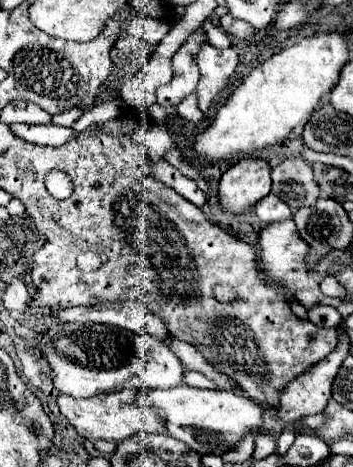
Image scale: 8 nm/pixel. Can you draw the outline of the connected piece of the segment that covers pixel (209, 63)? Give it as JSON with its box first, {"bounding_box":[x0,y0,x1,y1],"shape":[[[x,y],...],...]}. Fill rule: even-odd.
{"bounding_box":[195,38,239,112],"shape":[[[205,38],[205,44],[201,44],[199,52],[195,54],[195,62],[197,62],[201,74],[197,85],[199,108],[203,112],[207,112],[211,102],[215,100],[215,96],[225,88],[229,76],[235,72],[239,56],[237,56],[235,48],[219,50],[219,48],[211,46],[209,40]]]}

